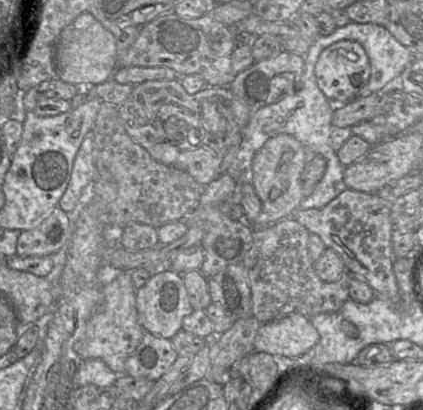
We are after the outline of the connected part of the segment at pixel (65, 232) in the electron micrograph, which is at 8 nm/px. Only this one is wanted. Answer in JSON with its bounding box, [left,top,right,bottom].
[16,206,72,257]

